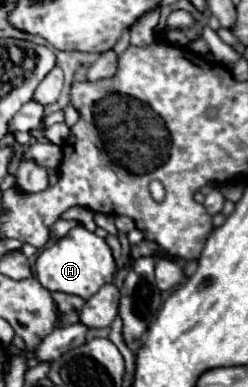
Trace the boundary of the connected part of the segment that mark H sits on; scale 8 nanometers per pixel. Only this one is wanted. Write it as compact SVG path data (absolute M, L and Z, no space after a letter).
M77 226L67 236L49 244L47 250L41 250L37 258L37 278L47 290L75 294L85 300L91 298L103 284L109 284L115 270L117 266L107 242L89 232L85 226Z

